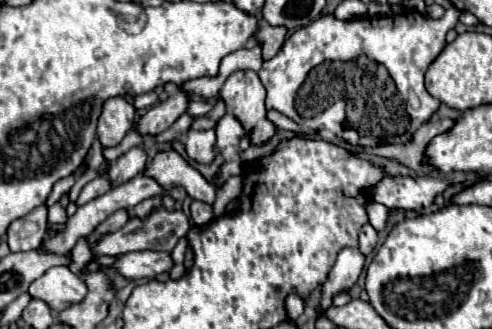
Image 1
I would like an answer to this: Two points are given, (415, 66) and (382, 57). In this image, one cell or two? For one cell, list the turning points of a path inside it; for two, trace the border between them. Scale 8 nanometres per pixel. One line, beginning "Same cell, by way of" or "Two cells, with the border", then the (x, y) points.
Same cell, by way of (390, 61)

